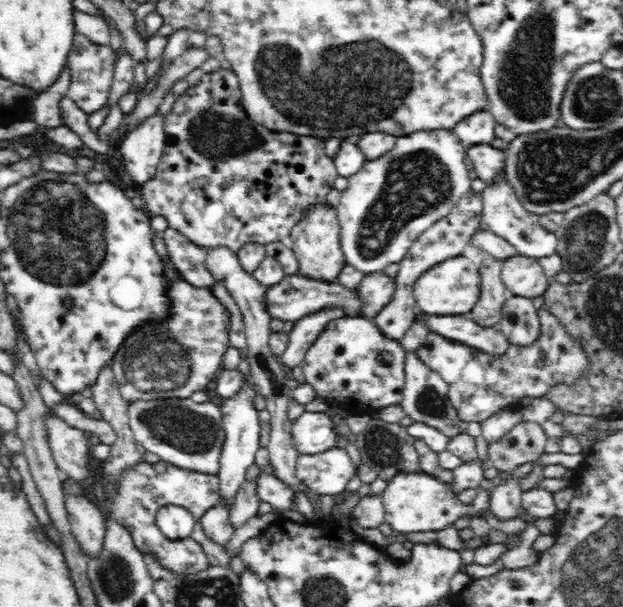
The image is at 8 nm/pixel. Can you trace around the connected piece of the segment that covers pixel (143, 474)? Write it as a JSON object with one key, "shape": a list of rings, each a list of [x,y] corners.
{"shape":[[[166,461],[132,466],[124,472],[116,497],[104,504],[105,513],[117,518],[133,536],[134,544],[144,556],[151,554],[167,570],[177,574],[196,574],[210,566],[203,548],[191,537],[180,540],[167,538],[156,525],[158,510],[164,506],[182,506],[190,511],[196,522],[201,522],[206,510],[221,503],[218,475],[209,475],[190,469],[180,468]]]}

